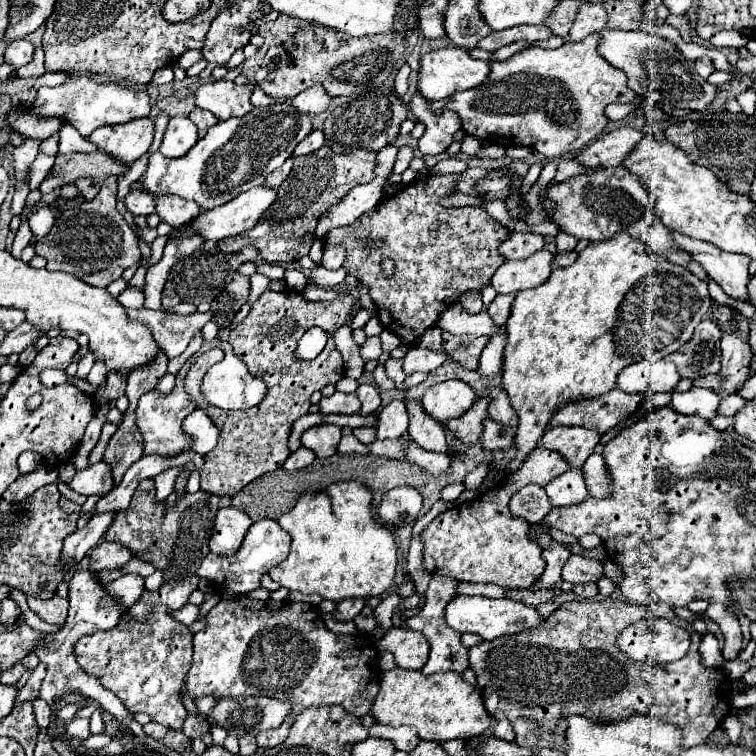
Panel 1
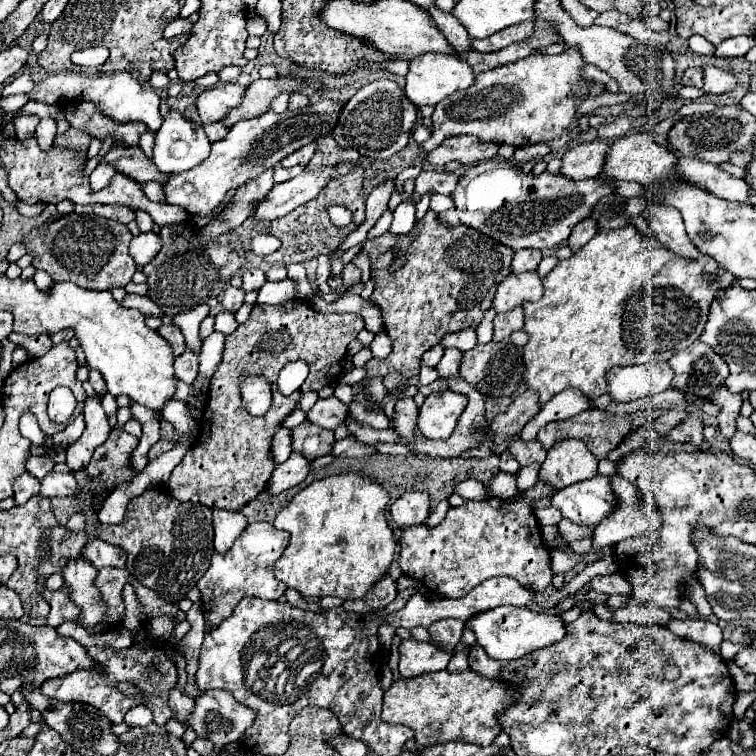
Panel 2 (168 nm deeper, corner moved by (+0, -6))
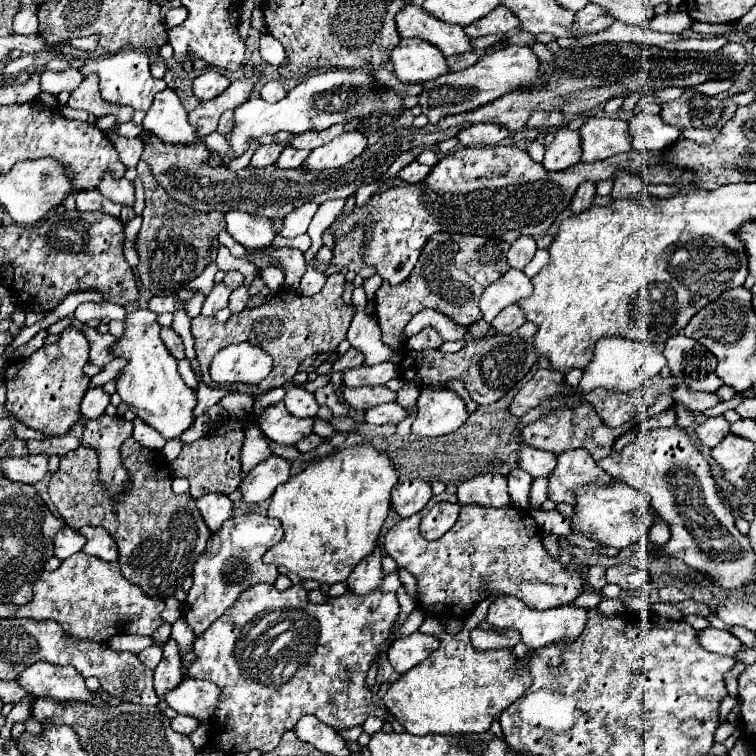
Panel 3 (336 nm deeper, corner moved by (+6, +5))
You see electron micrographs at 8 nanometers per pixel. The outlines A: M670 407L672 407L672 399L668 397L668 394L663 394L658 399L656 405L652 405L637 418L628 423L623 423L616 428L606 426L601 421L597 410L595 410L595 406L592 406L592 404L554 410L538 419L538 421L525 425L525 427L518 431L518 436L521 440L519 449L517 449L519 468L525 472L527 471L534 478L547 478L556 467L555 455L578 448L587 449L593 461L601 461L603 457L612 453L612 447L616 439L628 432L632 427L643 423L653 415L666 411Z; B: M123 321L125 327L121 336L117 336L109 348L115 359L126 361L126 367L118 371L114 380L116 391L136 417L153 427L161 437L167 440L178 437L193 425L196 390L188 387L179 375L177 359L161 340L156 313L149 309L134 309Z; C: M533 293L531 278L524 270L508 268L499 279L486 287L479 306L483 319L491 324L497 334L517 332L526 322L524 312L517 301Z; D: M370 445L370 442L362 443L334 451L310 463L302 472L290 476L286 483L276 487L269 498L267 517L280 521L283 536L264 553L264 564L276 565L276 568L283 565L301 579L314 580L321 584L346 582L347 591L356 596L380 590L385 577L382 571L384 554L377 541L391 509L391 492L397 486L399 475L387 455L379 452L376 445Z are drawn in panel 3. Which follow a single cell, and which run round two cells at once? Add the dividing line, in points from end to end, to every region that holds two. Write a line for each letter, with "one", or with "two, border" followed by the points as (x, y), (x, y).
A: two, border (521, 442), (548, 450), (554, 456)
B: one
C: two, border (516, 304), (508, 304), (491, 323)
D: two, border (377, 545), (349, 573), (346, 581)

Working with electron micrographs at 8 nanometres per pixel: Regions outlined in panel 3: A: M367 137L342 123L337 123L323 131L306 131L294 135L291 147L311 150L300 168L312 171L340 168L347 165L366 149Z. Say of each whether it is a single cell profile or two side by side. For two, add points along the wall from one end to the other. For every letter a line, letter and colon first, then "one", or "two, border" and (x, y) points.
A: two, border (346, 126), (343, 133), (311, 150)

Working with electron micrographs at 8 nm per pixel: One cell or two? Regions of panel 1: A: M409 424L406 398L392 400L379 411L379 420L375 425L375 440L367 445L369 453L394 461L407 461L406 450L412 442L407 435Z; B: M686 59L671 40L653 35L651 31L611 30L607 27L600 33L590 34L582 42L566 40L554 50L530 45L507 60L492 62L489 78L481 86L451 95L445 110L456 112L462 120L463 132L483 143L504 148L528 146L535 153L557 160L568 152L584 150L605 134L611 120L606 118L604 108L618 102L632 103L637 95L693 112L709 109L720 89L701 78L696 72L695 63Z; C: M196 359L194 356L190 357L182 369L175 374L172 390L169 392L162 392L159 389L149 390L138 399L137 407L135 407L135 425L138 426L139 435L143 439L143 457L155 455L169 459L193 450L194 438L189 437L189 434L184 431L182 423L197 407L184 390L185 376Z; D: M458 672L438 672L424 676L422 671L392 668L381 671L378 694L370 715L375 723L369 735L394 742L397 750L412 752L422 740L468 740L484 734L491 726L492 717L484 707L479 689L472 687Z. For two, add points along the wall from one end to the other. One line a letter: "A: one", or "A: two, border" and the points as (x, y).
A: two, border (406, 435), (390, 438), (375, 439)
B: two, border (600, 33), (598, 42), (599, 53), (625, 74), (626, 83), (637, 94)
C: one
D: two, border (375, 723), (392, 727), (404, 724), (409, 725), (421, 738)

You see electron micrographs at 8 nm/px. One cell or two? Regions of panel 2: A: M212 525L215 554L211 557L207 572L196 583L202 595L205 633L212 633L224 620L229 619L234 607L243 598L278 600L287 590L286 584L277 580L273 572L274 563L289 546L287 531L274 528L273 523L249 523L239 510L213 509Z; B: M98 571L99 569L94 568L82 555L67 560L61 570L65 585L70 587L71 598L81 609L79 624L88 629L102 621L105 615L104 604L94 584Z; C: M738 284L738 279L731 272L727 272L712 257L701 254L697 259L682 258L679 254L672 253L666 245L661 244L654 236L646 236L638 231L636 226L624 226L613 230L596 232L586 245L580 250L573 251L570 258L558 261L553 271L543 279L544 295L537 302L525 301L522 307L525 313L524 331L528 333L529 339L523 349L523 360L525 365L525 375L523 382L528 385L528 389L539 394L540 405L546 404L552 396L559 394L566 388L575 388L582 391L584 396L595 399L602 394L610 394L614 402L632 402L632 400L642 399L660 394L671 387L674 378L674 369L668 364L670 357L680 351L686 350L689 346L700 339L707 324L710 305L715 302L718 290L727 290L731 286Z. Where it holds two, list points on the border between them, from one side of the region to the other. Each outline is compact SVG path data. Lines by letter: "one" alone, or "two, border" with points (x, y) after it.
A: two, border (248, 522), (226, 551), (215, 551)
B: one
C: two, border (666, 362), (648, 360), (643, 363), (612, 367), (605, 374), (607, 392)

